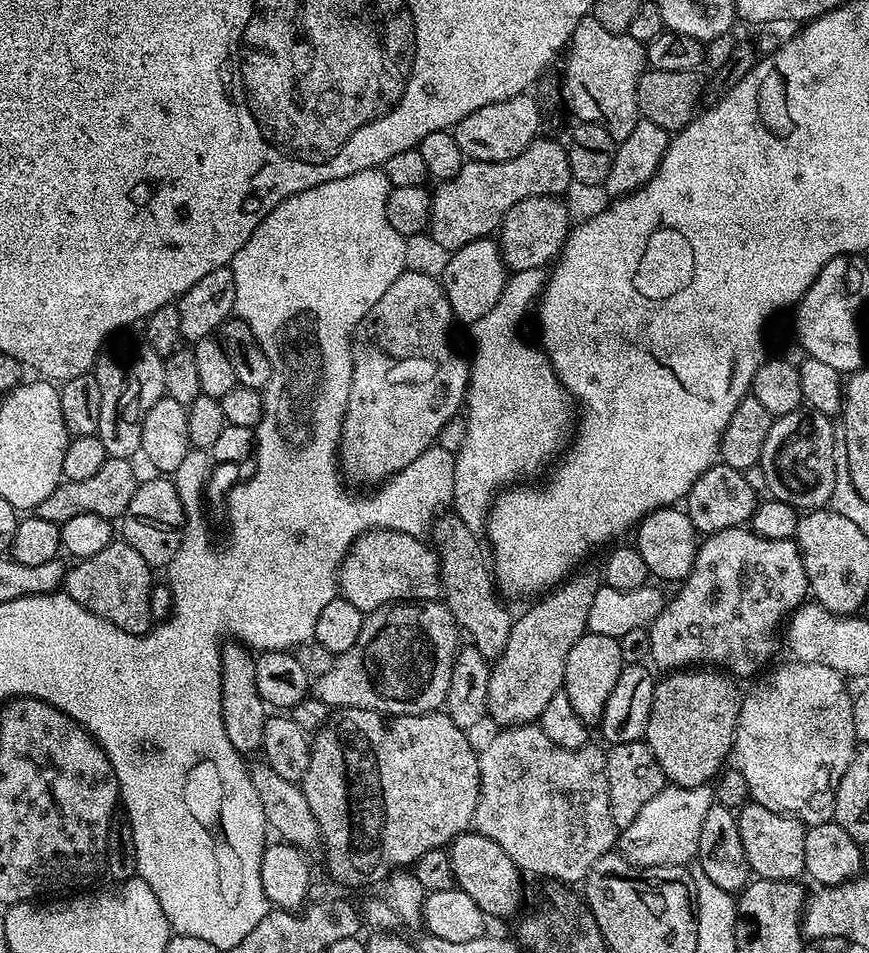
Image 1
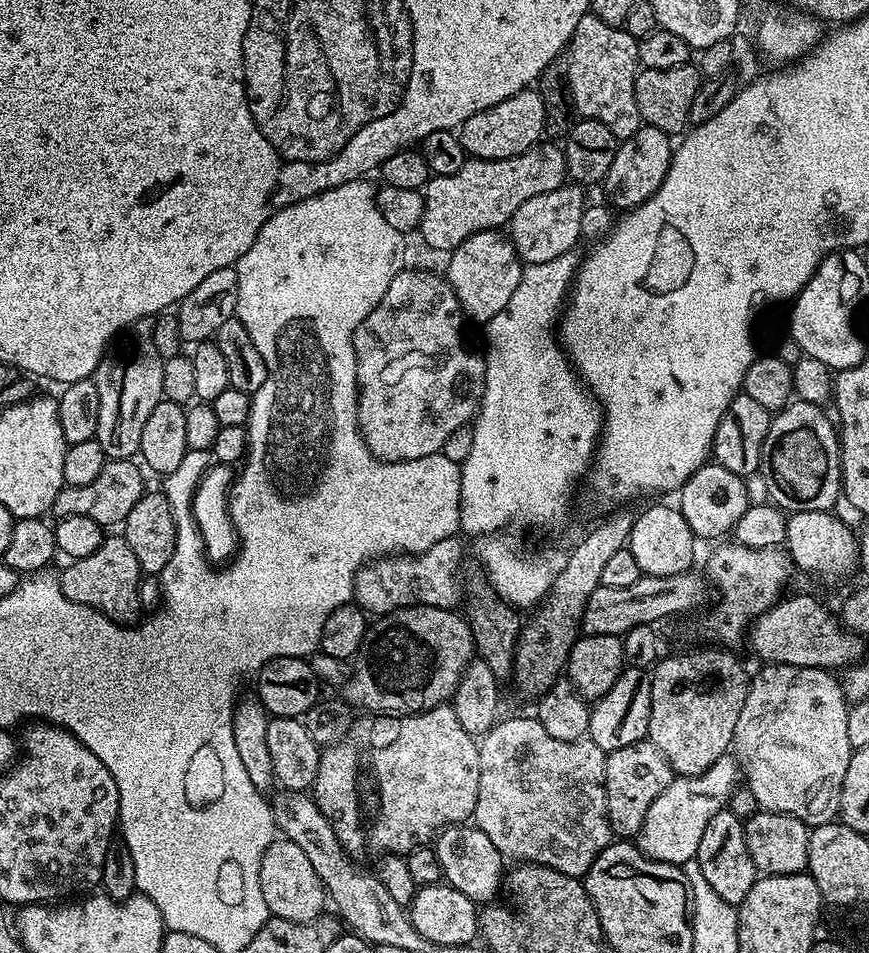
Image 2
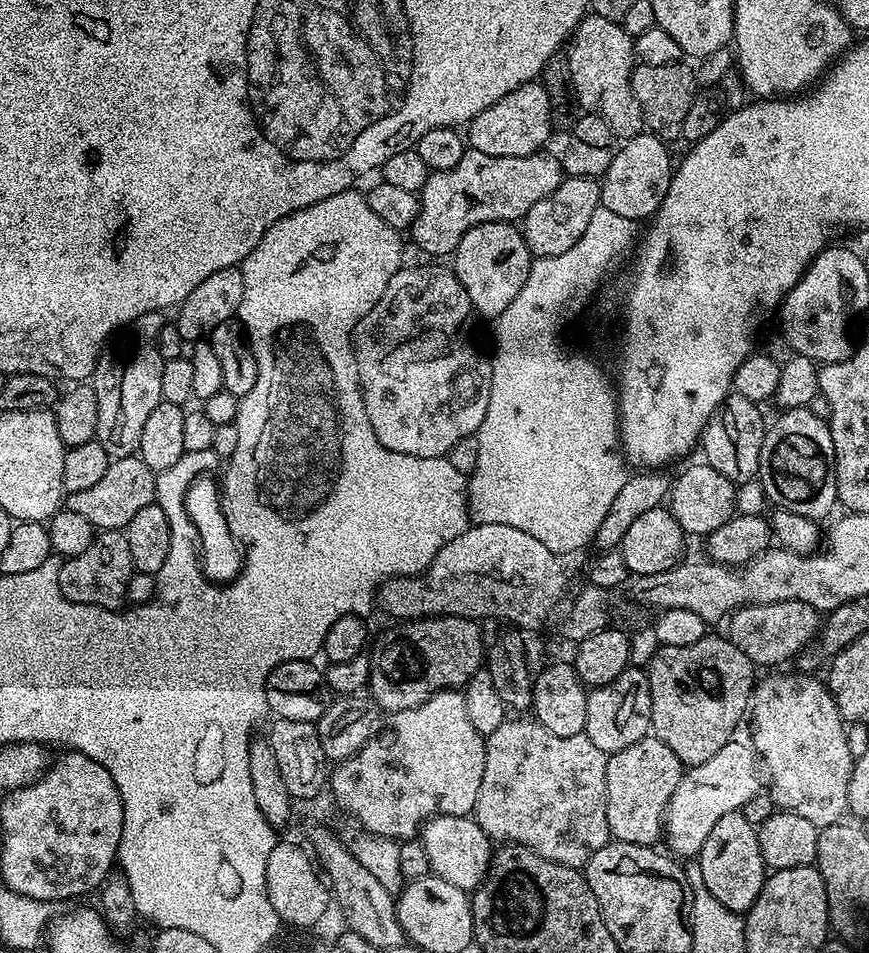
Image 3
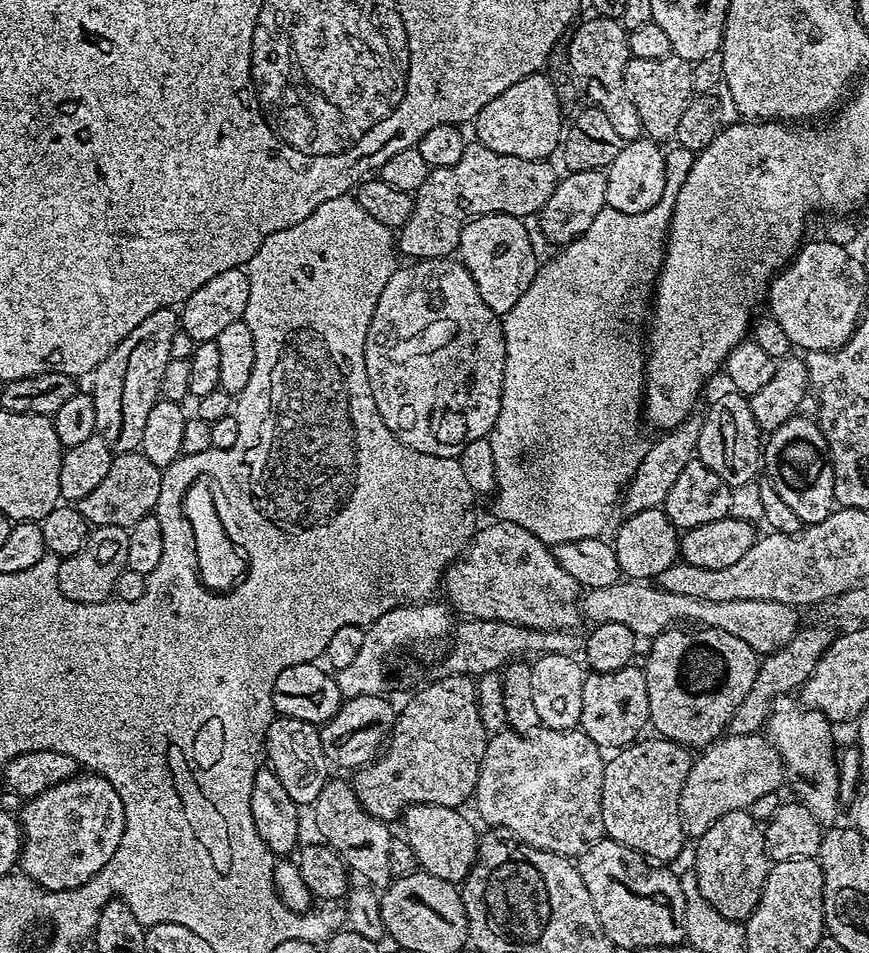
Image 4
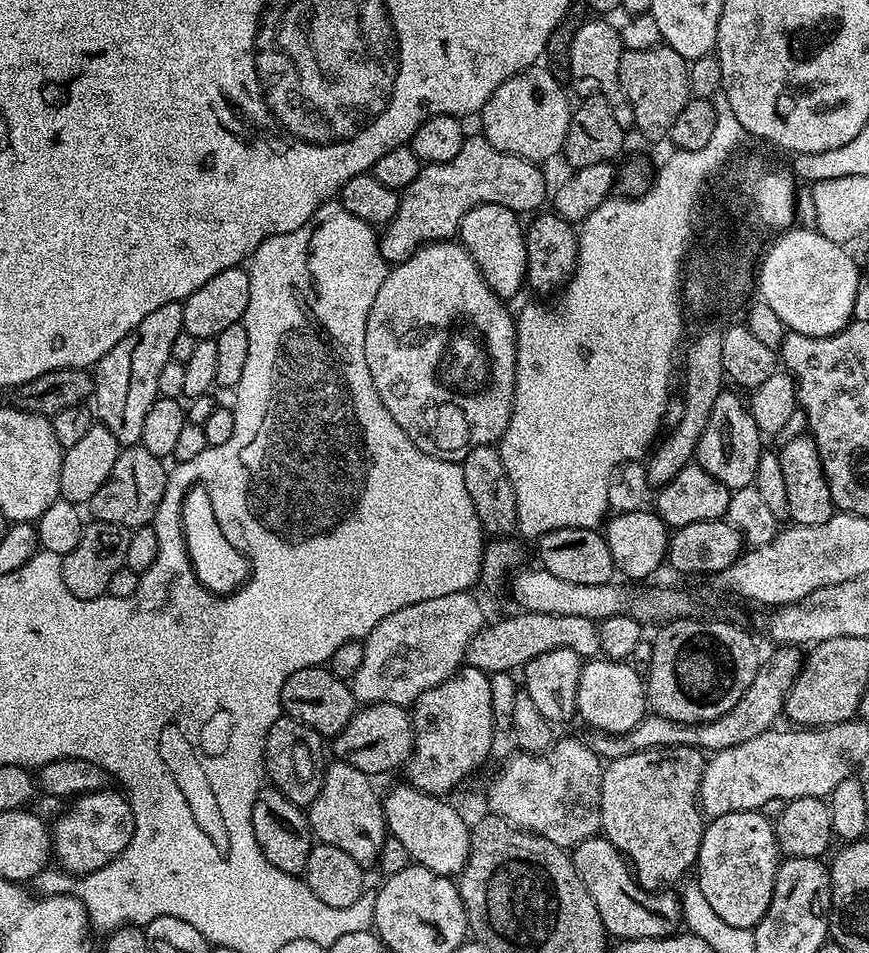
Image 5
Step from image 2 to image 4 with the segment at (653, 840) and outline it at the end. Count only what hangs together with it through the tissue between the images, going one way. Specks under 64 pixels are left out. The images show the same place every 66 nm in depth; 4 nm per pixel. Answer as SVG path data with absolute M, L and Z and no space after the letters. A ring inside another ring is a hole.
M725 735L715 744L709 744L693 759L692 769L686 778L686 786L682 786L680 819L684 825L685 833L689 837L699 838L702 834L706 834L706 830L710 830L710 826L714 826L714 822L718 822L718 818L722 818L722 814L751 809L752 804L758 802L758 798L762 798L762 794L780 792L783 789L784 776L786 777L784 762L780 759L775 746L769 743L763 735Z

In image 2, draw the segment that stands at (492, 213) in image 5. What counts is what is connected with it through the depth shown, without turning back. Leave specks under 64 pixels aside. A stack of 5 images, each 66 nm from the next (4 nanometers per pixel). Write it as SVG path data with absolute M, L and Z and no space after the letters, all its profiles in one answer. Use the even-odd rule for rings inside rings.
M503 231L479 232L462 242L447 257L446 279L460 303L460 311L469 321L486 322L510 302L510 294L518 290L525 265L511 239Z

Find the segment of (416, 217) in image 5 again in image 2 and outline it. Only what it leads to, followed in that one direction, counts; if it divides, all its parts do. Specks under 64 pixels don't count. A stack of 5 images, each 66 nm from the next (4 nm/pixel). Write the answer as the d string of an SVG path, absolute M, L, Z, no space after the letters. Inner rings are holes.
M541 142L534 148L527 148L522 154L502 158L501 160L477 160L465 159L462 170L458 174L446 174L445 176L432 176L424 185L424 213L418 229L421 236L436 252L451 254L466 238L470 238L479 232L491 232L500 230L511 221L514 210L526 202L526 198L534 198L534 194L546 194L550 190L558 190L566 182L568 167L564 161L563 147L547 142Z

